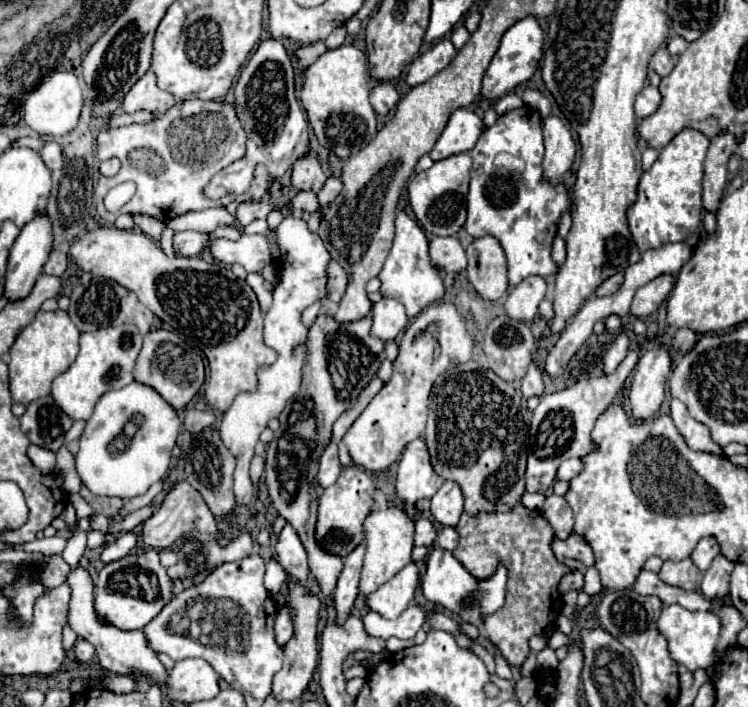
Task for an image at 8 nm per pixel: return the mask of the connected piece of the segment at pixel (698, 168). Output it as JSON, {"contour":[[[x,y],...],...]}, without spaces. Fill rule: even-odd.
{"contour":[[[685,128],[663,150],[655,164],[643,172],[637,188],[637,202],[629,208],[629,228],[641,252],[661,248],[669,242],[685,242],[701,224],[701,180],[709,138],[699,130]]]}

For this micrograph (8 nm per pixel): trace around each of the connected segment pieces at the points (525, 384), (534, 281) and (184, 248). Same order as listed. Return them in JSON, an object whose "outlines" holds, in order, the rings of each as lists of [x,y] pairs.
{"outlines":[[[[531,364],[527,368],[527,374],[521,380],[521,392],[523,392],[525,398],[531,398],[531,396],[541,396],[543,390],[545,390],[543,374],[541,374],[541,370],[535,364]]],[[[543,276],[525,278],[519,286],[511,288],[505,300],[505,310],[515,320],[533,320],[537,316],[539,302],[545,298],[547,284]]],[[[175,232],[173,250],[181,256],[201,256],[209,236],[201,232]]]]}

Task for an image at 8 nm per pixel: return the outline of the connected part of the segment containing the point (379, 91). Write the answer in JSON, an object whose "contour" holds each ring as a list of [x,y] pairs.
{"contour":[[[379,82],[379,84],[375,84],[375,88],[371,90],[371,96],[369,96],[369,100],[371,100],[371,106],[375,108],[375,112],[377,114],[391,114],[393,110],[395,110],[395,106],[397,106],[397,102],[399,102],[399,94],[397,94],[397,90],[393,88],[393,84],[389,84],[389,82]]]}

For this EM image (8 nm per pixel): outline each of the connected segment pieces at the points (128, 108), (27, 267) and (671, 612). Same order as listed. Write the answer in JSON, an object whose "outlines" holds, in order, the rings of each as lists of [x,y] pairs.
{"outlines":[[[[147,70],[147,74],[139,78],[139,82],[135,82],[135,86],[131,86],[131,90],[123,98],[123,110],[129,114],[137,110],[163,114],[173,104],[175,104],[173,96],[155,84],[155,74],[151,70]]],[[[37,216],[23,226],[7,262],[5,298],[9,302],[27,298],[31,286],[35,286],[35,278],[43,272],[43,266],[51,254],[51,242],[53,234],[47,216]]],[[[665,606],[659,620],[657,620],[657,630],[665,636],[669,654],[675,662],[683,664],[689,672],[695,672],[699,668],[707,668],[713,664],[713,652],[719,640],[721,632],[721,618],[713,612],[691,612],[683,606]]]]}

